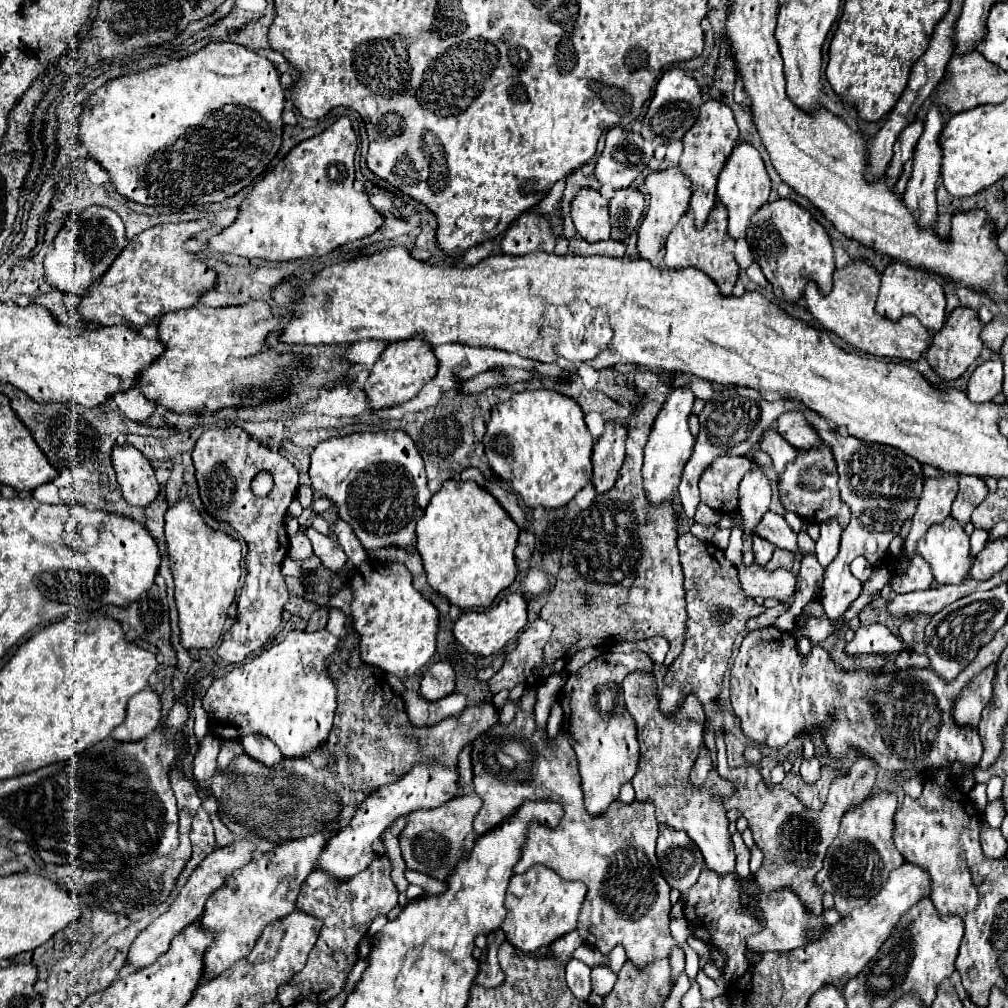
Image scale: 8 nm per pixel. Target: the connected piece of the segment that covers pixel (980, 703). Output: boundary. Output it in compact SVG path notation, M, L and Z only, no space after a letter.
M996 664L982 670L976 678L972 678L972 682L964 686L964 690L954 700L952 706L952 718L956 720L956 726L968 726L968 728L978 726L984 706L992 700L994 674L996 674Z

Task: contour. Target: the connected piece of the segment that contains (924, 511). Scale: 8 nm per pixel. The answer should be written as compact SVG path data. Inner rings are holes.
M942 474L936 478L924 480L922 494L916 504L916 514L912 516L912 530L904 542L906 554L916 552L916 542L926 534L928 526L944 522L950 516L950 506L958 494L958 476Z

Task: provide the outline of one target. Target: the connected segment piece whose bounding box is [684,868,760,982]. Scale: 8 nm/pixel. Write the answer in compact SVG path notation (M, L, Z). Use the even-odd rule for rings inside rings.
M708 868L702 870L696 886L686 892L684 916L688 920L692 934L700 938L704 944L720 948L728 956L728 962L724 966L726 982L732 982L732 978L740 978L740 974L744 974L744 970L750 968L746 958L746 938L760 932L760 922L756 922L756 918L748 910L740 908L740 902L736 898L738 892L740 884L736 878L720 876Z

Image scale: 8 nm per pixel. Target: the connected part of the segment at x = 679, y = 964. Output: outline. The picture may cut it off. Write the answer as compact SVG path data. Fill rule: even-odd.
M674 946L670 952L670 966L672 966L672 980L678 978L678 974L684 970L684 950Z

